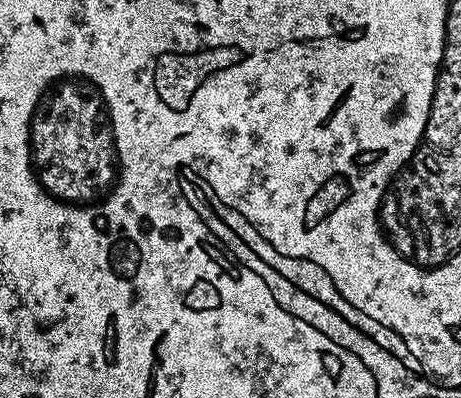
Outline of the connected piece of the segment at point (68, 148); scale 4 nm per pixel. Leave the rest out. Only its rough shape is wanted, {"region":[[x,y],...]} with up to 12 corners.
{"region":[[99,89],[26,132],[52,202],[98,208],[118,177]]}

